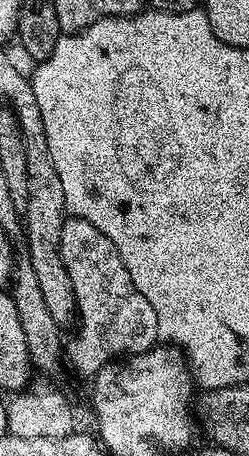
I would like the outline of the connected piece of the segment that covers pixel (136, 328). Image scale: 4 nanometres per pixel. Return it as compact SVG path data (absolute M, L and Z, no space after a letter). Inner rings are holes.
M70 216L63 221L58 244L74 289L80 322L82 318L78 335L69 340L64 350L69 369L71 366L80 377L90 380L109 362L151 349L159 341L156 312L132 284L112 240L88 220Z

